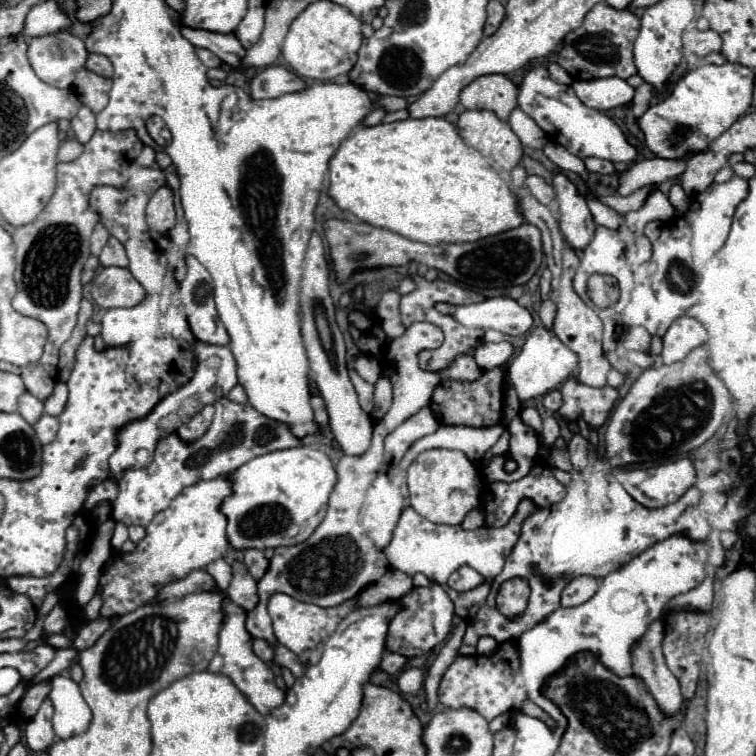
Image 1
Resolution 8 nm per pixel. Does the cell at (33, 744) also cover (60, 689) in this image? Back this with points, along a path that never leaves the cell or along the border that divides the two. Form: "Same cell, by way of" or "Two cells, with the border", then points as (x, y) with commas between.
Two cells, with the border (48, 698), (51, 700), (51, 703), (54, 707), (52, 726), (57, 739)

